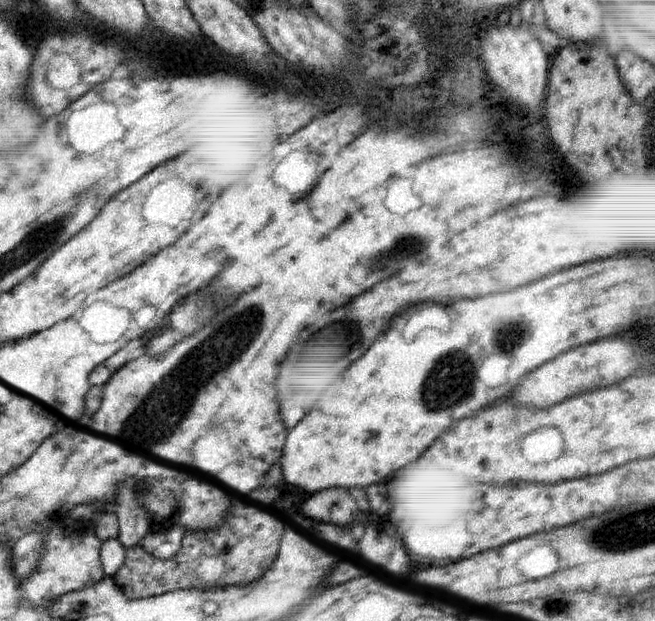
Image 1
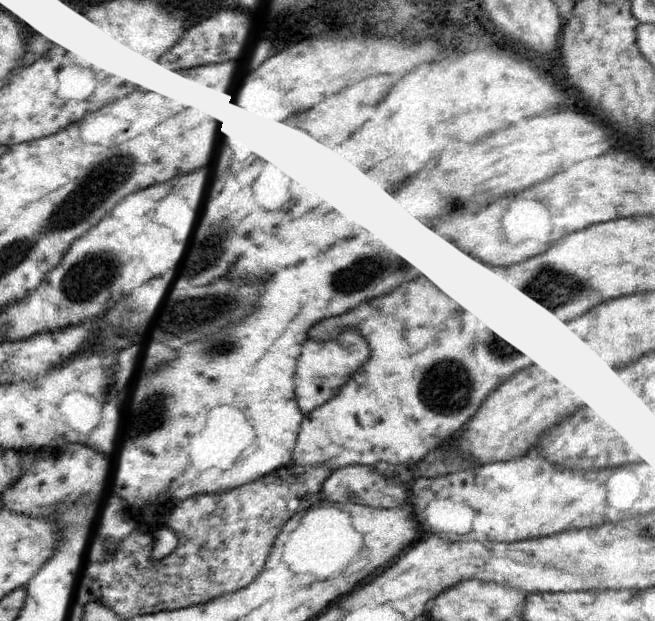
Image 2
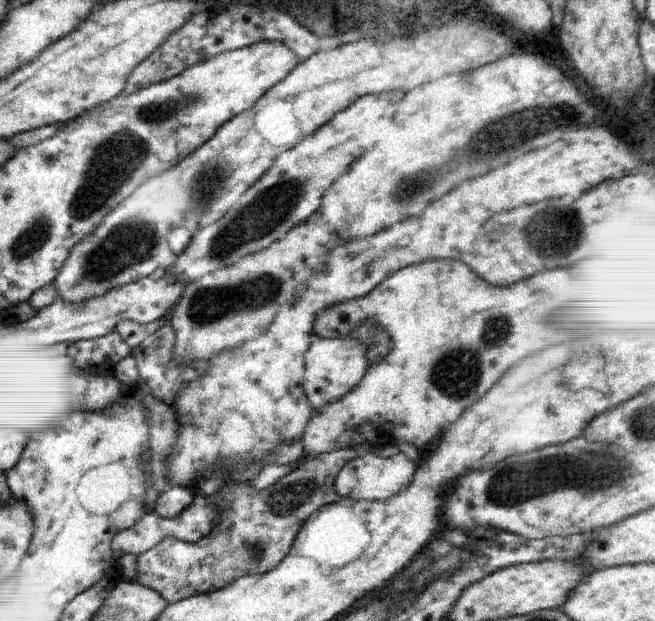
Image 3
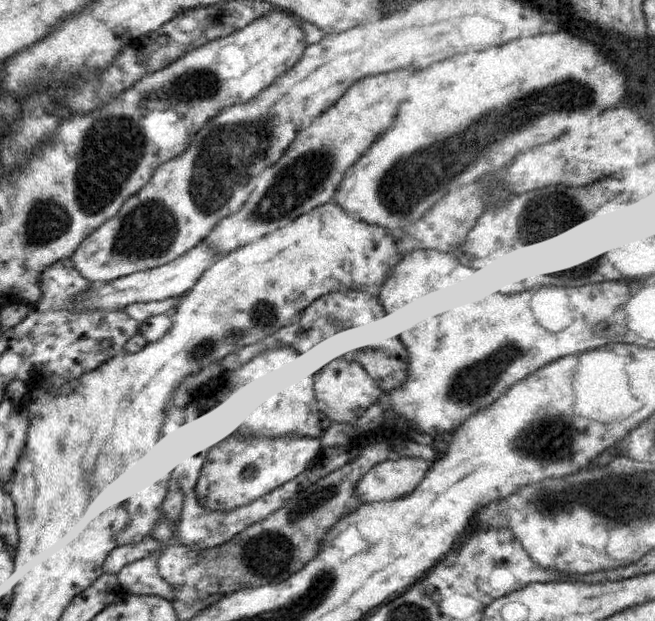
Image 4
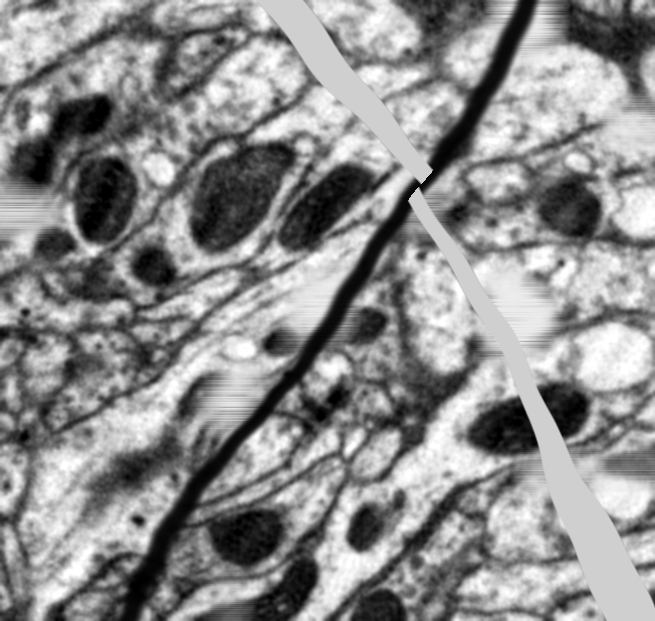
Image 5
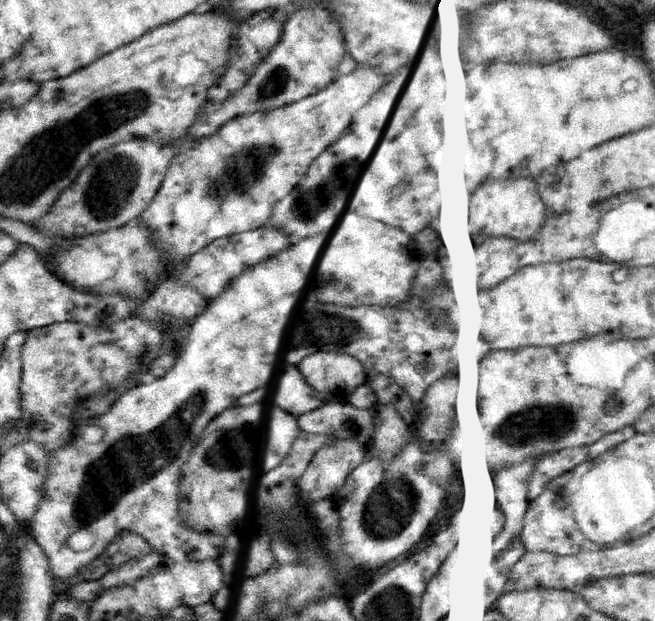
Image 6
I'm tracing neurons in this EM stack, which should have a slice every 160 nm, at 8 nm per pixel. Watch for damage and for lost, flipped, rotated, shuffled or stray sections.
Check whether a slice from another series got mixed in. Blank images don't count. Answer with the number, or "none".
none

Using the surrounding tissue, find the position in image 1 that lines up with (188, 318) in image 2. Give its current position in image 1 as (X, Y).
(204, 318)

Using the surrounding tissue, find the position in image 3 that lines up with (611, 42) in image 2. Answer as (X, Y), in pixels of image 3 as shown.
(601, 59)

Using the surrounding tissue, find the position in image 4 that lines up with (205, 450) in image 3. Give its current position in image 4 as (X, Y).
(209, 460)

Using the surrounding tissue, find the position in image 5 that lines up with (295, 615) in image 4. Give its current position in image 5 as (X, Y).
(267, 608)

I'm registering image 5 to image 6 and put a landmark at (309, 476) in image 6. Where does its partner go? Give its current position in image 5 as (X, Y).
(314, 481)

